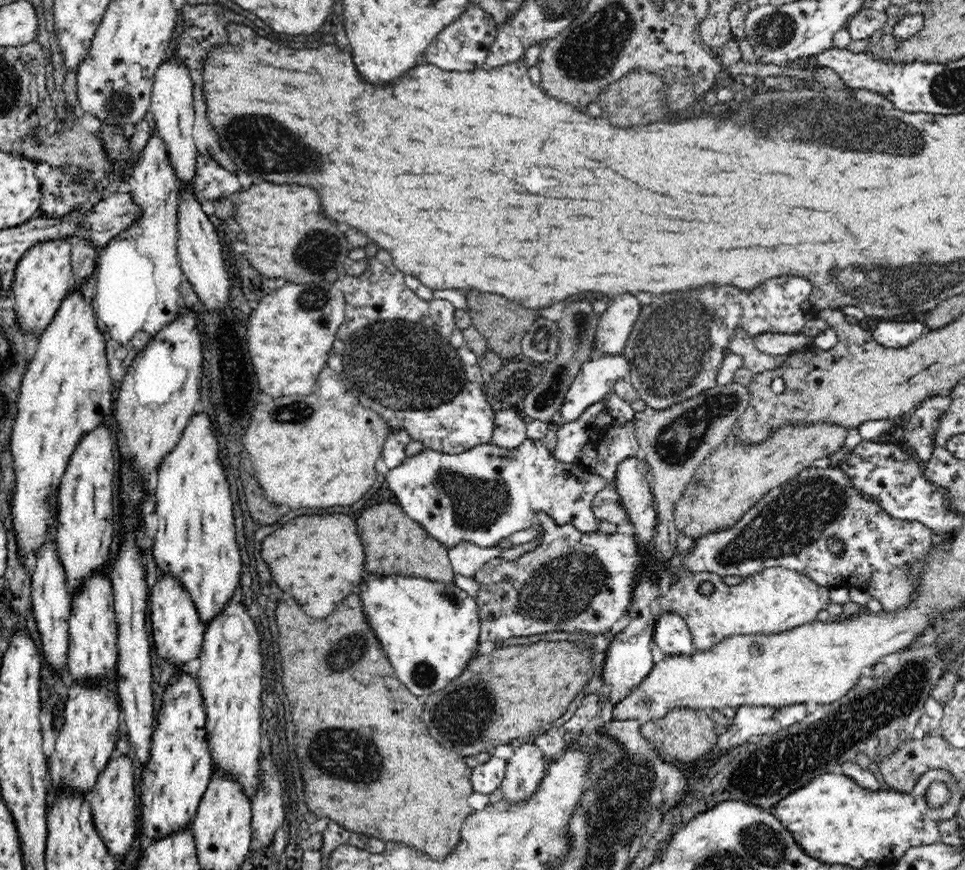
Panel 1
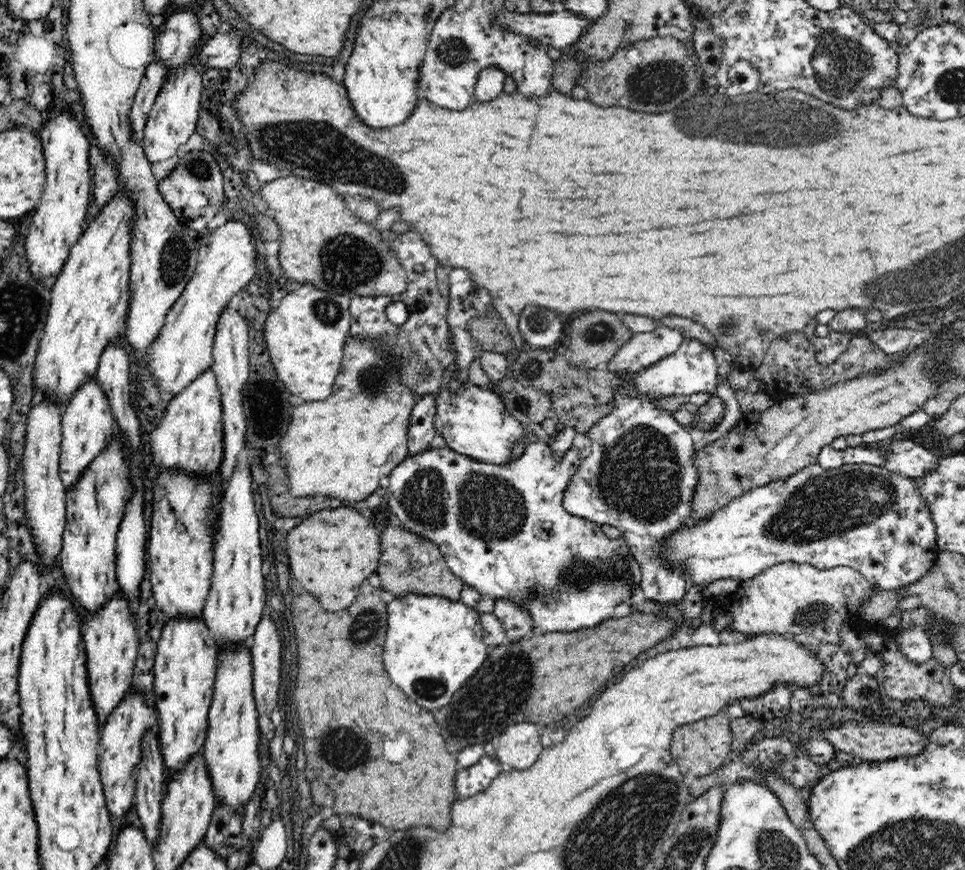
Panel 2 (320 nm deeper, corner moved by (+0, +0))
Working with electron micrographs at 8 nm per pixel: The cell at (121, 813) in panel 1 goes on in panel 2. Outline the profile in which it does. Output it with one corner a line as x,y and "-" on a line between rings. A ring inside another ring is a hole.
140,691
126,693
121,704
113,710
108,721
100,730
98,745
98,772
106,797
106,806
112,816
124,816
134,808
134,795
138,764
140,764
140,740
146,730
156,728
157,710
148,705
148,697

